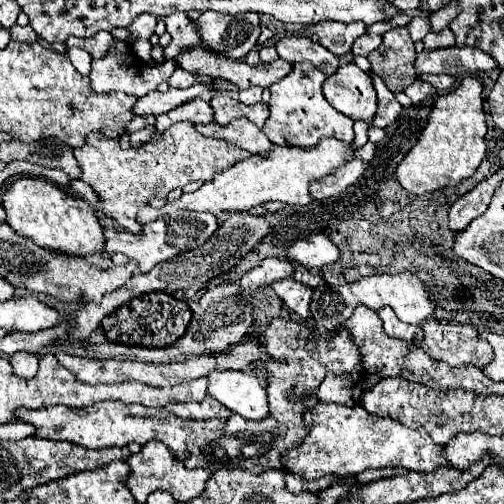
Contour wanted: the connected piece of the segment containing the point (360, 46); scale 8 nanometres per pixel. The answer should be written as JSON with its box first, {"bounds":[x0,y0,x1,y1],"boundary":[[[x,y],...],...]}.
{"bounds":[351,33,381,55],"boundary":[[[365,33],[361,35],[355,43],[353,43],[353,49],[351,53],[353,55],[369,55],[373,49],[377,49],[381,45],[381,35],[375,35],[375,33]]]}

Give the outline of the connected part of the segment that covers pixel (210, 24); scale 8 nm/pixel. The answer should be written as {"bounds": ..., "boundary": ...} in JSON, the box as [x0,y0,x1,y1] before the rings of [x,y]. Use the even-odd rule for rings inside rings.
{"bounds":[193,11,259,59],"boundary":[[[207,11],[193,21],[193,27],[199,31],[199,43],[207,49],[227,55],[227,59],[245,59],[245,55],[257,45],[259,15],[223,15]]]}

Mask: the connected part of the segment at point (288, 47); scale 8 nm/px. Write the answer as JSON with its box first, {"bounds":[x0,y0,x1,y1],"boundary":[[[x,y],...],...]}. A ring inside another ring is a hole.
{"bounds":[275,35,339,77],"boundary":[[[295,35],[283,37],[277,41],[275,49],[281,59],[291,63],[299,63],[299,61],[313,63],[327,77],[331,77],[339,69],[339,59],[331,55],[331,51],[327,51],[323,45],[311,41],[309,37],[295,37]]]}

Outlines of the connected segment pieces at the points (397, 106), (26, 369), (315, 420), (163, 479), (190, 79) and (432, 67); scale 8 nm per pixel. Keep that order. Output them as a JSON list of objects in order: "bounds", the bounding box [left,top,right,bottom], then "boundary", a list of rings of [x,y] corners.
[{"bounds":[369,71,401,127],"boundary":[[[369,71],[371,79],[373,79],[373,87],[377,91],[377,97],[379,97],[379,107],[377,107],[377,115],[373,119],[373,125],[375,127],[387,127],[391,125],[399,113],[401,113],[401,103],[395,99],[393,91],[387,89],[387,85],[383,83],[383,79],[379,79],[379,75],[375,75],[373,71]]]},{"bounds":[11,351,39,379],"boundary":[[[19,351],[11,355],[11,367],[15,371],[15,375],[23,377],[23,379],[31,379],[37,373],[39,367],[39,357],[27,351]]]},{"bounds":[281,403,449,483],"boundary":[[[317,403],[305,411],[303,421],[309,427],[307,437],[299,447],[285,451],[281,459],[285,471],[301,475],[303,481],[331,475],[335,477],[335,483],[341,483],[345,477],[355,477],[365,469],[405,467],[409,471],[433,471],[449,465],[441,453],[443,447],[435,445],[423,427],[409,429],[395,419],[369,415],[359,405],[345,407],[335,403]]]},{"bounds":[127,441,211,503],"boundary":[[[159,441],[145,443],[139,453],[135,453],[135,455],[131,455],[127,459],[127,463],[131,467],[131,475],[127,479],[127,487],[131,489],[133,497],[139,503],[143,503],[149,497],[149,493],[153,493],[155,489],[169,491],[177,501],[189,501],[189,499],[193,499],[195,495],[199,495],[203,491],[205,481],[211,477],[211,473],[205,471],[205,469],[185,469],[181,463],[177,463],[173,459],[169,449],[163,443],[159,443]]]},{"bounds":[169,67,195,89],"boundary":[[[177,67],[175,71],[173,71],[173,75],[169,77],[169,85],[171,87],[177,87],[177,89],[187,89],[187,87],[191,87],[191,85],[195,85],[195,75],[193,73],[189,73],[189,71],[183,71],[181,67]]]},{"bounds":[415,47,497,75],"boundary":[[[445,47],[439,51],[421,51],[415,59],[417,75],[423,73],[447,73],[447,75],[467,75],[473,71],[497,69],[495,59],[475,47]]]}]

